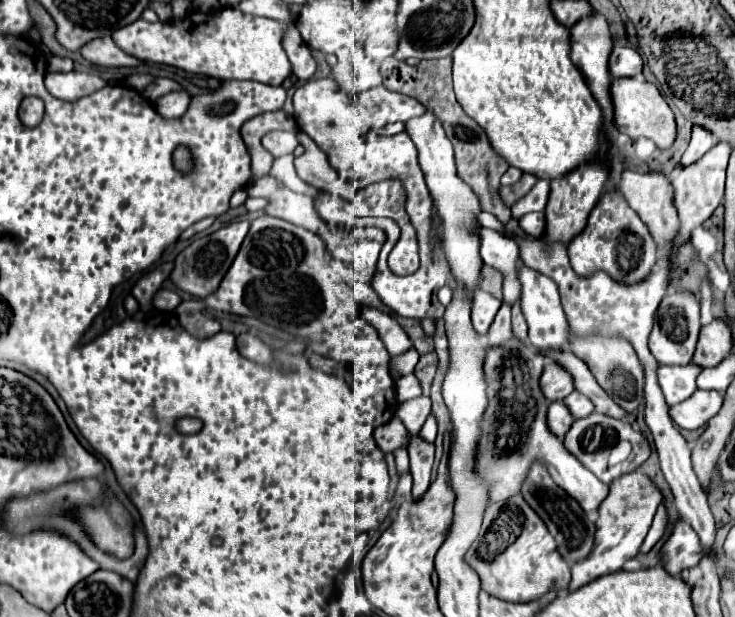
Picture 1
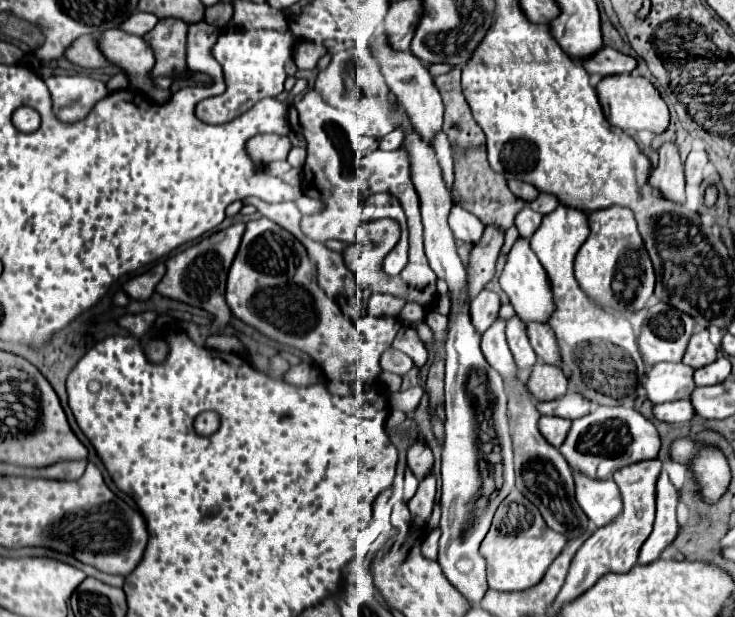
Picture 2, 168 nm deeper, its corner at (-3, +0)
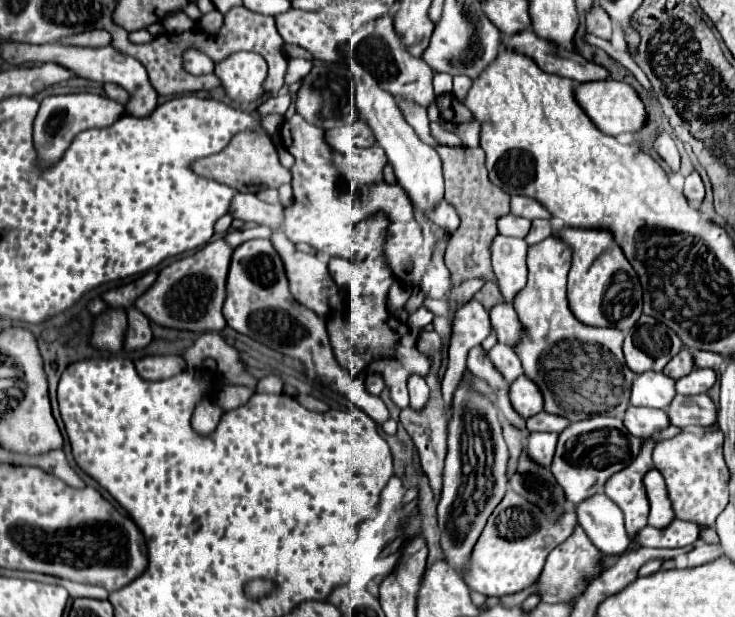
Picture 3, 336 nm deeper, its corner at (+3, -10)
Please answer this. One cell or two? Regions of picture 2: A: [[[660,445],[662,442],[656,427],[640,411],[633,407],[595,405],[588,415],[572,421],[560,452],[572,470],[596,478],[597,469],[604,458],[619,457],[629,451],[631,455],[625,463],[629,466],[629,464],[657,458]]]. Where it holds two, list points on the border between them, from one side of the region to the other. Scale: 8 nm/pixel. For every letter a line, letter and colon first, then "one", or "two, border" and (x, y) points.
A: one

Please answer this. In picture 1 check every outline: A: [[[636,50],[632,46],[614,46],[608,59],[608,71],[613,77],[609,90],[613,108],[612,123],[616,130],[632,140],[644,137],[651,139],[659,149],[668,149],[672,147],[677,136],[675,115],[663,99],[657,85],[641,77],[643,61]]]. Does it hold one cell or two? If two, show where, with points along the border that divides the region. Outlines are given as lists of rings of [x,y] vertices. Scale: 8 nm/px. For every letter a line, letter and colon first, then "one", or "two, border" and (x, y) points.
A: two, border (640, 76), (626, 76), (613, 78)

